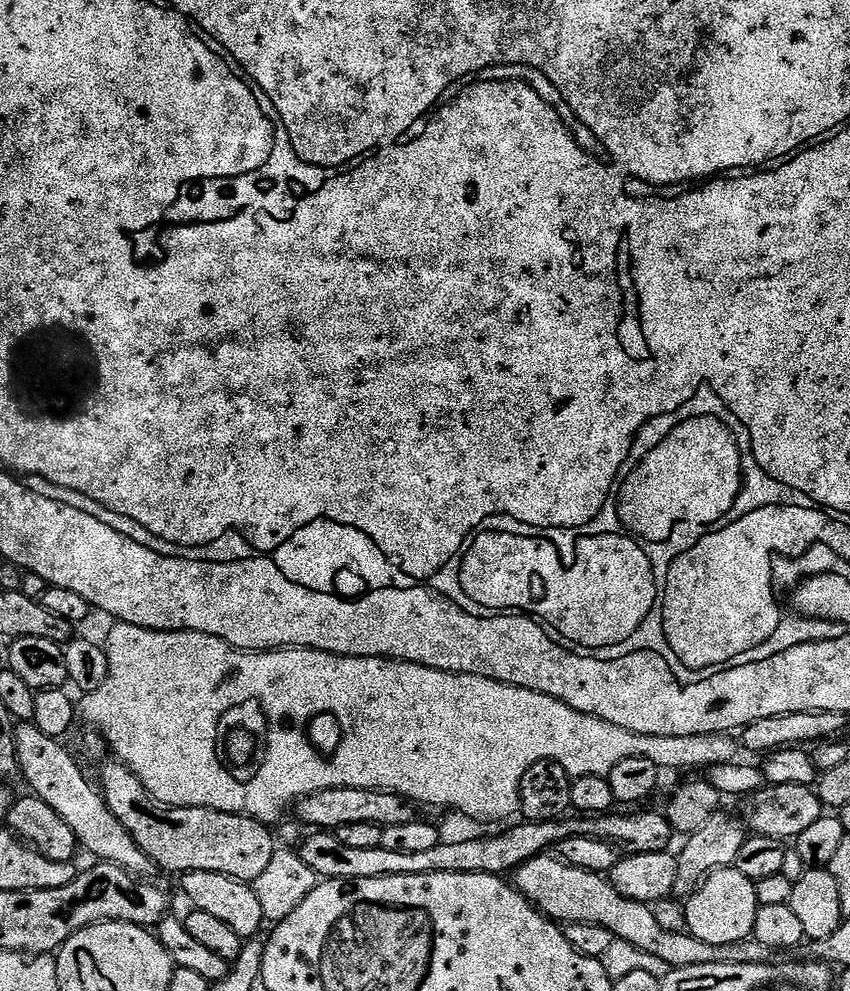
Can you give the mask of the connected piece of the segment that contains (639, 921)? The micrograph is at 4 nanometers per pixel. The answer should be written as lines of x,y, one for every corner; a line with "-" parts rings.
541,854
532,860
520,865
514,873
514,883
529,902
536,905
549,920
569,924
597,924
612,933
616,940
624,940
632,944
640,952
660,958
668,964
669,969
685,968
686,966
706,966
707,964
725,964
726,966
746,966
747,964
767,964
770,960
769,949
762,946
755,938
742,942
730,942
726,946
710,946
710,942
702,942
690,934
670,933
658,926
658,921
649,905
634,902
618,890
614,890
611,879
607,875
582,870
564,863
563,860
552,854

